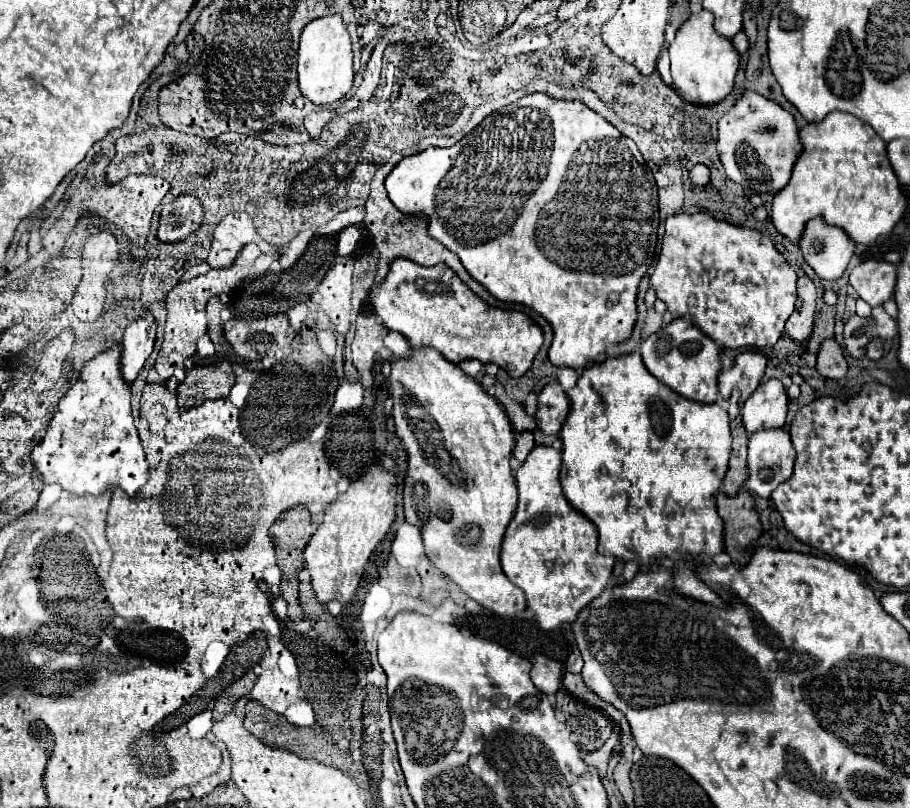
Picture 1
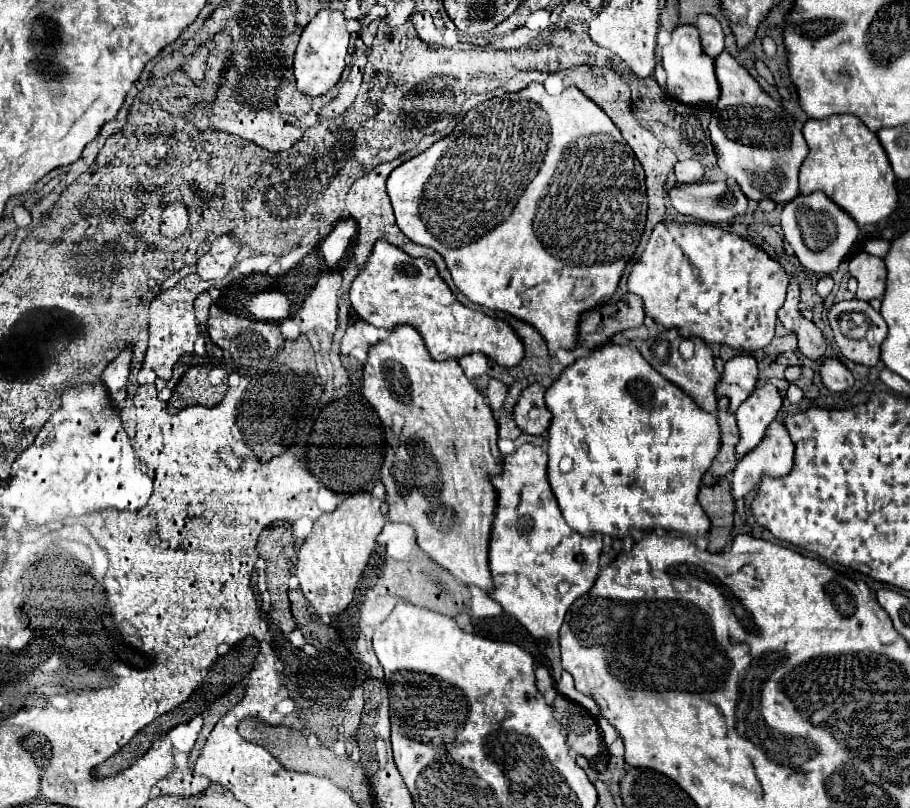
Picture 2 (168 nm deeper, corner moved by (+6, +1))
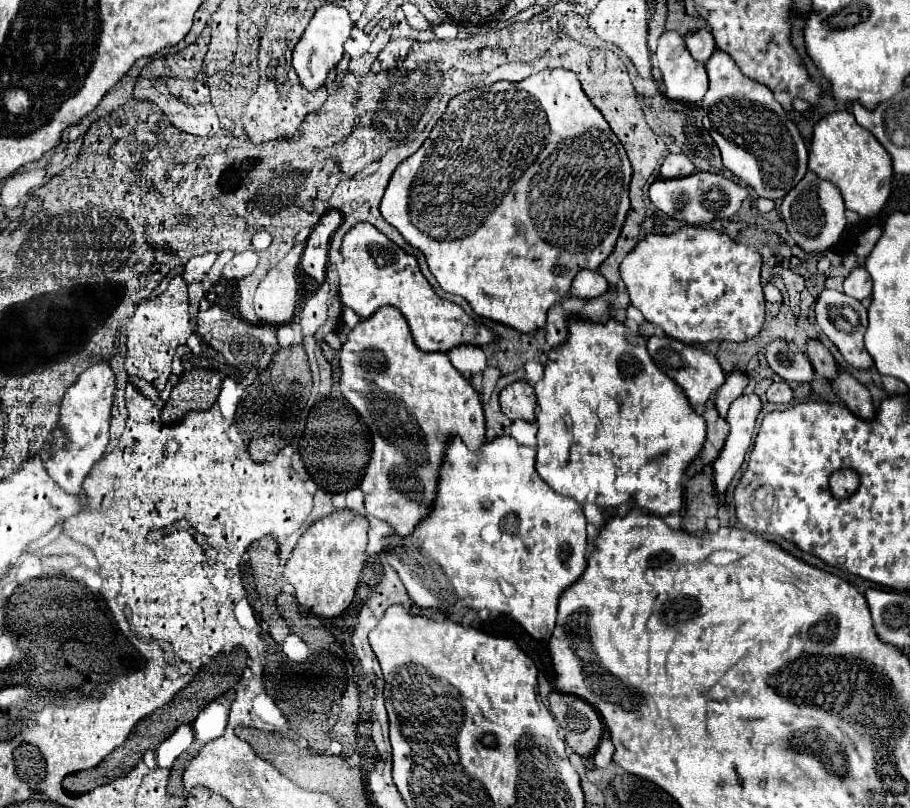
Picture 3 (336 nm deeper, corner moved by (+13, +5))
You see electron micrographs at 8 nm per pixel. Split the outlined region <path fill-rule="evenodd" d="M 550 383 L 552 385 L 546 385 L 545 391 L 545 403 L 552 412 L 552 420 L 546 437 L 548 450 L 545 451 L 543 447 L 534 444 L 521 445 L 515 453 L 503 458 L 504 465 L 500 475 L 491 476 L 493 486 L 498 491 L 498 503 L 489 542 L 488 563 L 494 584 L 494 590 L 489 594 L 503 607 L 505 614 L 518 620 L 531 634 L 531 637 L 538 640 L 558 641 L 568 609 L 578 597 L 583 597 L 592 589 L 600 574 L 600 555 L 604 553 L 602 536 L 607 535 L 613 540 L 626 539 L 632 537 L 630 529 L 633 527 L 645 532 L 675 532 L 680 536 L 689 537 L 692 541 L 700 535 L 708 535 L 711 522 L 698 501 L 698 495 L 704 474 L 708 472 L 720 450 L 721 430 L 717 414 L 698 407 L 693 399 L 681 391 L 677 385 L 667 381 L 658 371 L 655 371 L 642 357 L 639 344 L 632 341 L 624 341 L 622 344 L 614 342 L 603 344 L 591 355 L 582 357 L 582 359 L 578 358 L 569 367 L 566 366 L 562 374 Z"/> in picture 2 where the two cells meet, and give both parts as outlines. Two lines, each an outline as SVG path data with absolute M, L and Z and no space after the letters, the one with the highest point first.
M624 341L622 344L614 342L603 344L599 349L587 357L578 358L569 367L563 369L562 374L550 381L552 385L546 385L545 403L552 412L552 420L547 432L548 442L548 467L547 479L550 488L554 492L558 506L564 516L564 520L572 529L579 531L585 537L594 535L612 537L613 540L622 540L632 537L631 528L640 529L645 532L663 531L675 532L680 536L689 537L694 540L700 535L707 536L711 529L711 522L708 514L704 512L698 495L702 486L704 474L708 472L714 458L721 446L721 430L718 424L718 416L715 412L710 413L698 407L693 399L681 391L677 385L667 381L658 371L644 360L639 351L639 344Z
M521 445L515 453L503 458L500 475L491 476L494 488L498 491L496 517L492 525L488 563L494 590L490 597L521 623L538 640L559 640L559 632L564 624L567 611L578 597L583 597L596 582L603 552L602 536L585 537L572 529L564 520L554 492L547 479L548 453L541 446Z

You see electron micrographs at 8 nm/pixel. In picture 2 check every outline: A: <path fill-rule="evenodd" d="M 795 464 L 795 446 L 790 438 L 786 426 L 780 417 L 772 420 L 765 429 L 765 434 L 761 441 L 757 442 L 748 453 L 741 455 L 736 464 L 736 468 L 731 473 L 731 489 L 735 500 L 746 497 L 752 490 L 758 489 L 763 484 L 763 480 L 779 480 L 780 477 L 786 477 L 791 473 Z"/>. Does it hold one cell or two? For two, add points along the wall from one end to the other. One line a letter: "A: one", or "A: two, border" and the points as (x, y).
A: one

